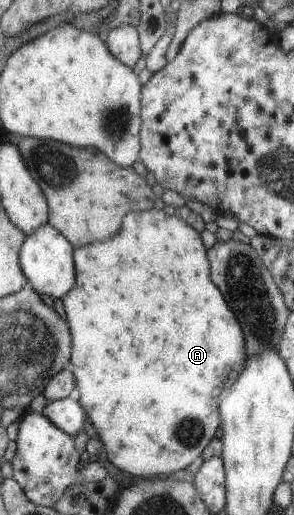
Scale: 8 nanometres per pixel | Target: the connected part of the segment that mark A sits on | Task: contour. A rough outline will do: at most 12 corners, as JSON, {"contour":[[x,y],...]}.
{"contour":[[176,216],[74,249],[79,402],[107,460],[184,469],[248,359]]}

